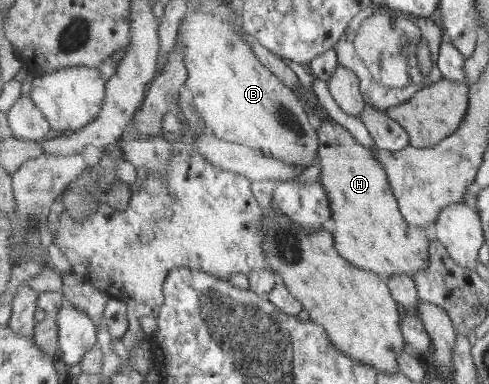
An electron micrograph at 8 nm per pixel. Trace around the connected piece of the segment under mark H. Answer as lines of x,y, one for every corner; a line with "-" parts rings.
325,122
318,125
320,138
321,185
329,193
330,204
333,210
333,220
336,230
336,249
349,262
363,270
377,273
385,282
393,275
405,273
413,276
418,270
426,269
431,262
430,241
425,236
425,229
407,223
400,212
400,203
396,199
389,183
387,172
381,162
373,158
371,149
364,148
352,132
341,123

